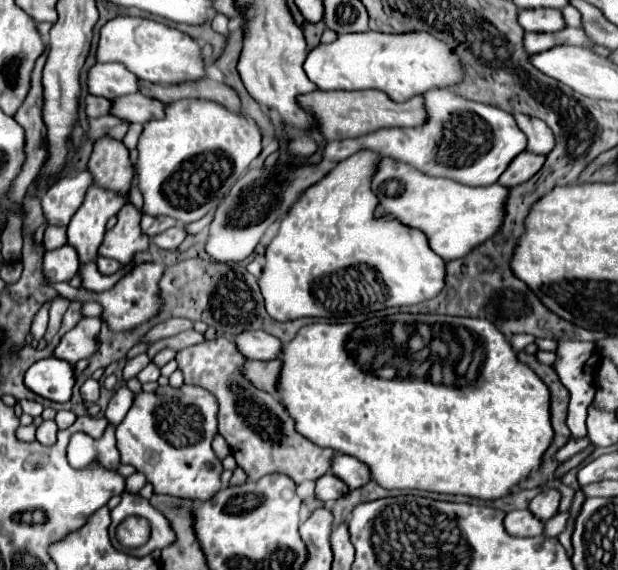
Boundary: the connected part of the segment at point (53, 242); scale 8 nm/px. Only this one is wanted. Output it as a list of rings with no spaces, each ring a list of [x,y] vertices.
[[[48,225],[48,233],[46,233],[46,239],[44,239],[44,245],[46,245],[46,251],[66,245],[66,227]]]

